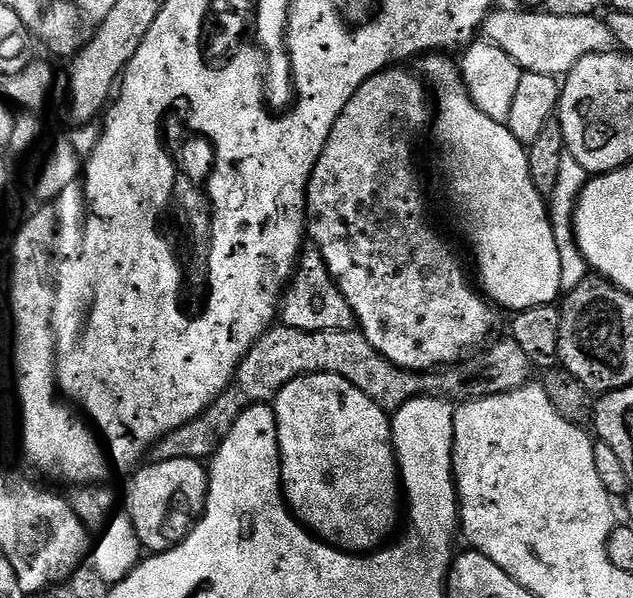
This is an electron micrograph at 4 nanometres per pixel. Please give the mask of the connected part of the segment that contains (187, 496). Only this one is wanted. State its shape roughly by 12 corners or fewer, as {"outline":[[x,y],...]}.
{"outline":[[205,463],[141,465],[126,509],[141,547],[174,548],[208,495]]}

